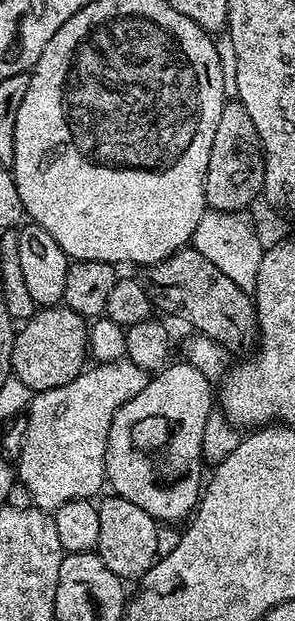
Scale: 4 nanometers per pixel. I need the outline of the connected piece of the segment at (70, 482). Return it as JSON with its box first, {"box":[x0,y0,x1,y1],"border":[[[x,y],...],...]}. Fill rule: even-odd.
{"box":[17,359,149,513],"border":[[[112,359],[88,366],[69,385],[57,385],[57,389],[45,389],[32,394],[31,404],[25,412],[27,432],[23,435],[23,448],[17,459],[17,479],[27,486],[31,494],[30,502],[40,511],[53,513],[65,501],[96,498],[102,487],[105,487],[107,470],[105,469],[105,453],[109,441],[109,429],[113,425],[113,417],[125,401],[137,397],[141,389],[145,389],[149,373],[144,367],[133,365],[130,359]]]}

